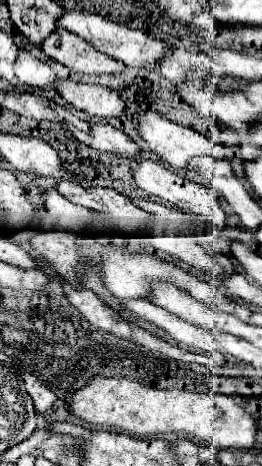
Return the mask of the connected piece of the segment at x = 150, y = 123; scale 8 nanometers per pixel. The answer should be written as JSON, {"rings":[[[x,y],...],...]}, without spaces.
{"rings":[[[155,111],[135,113],[133,123],[145,147],[169,163],[171,169],[183,169],[193,155],[209,155],[209,147],[215,147],[195,129],[171,123]]]}

